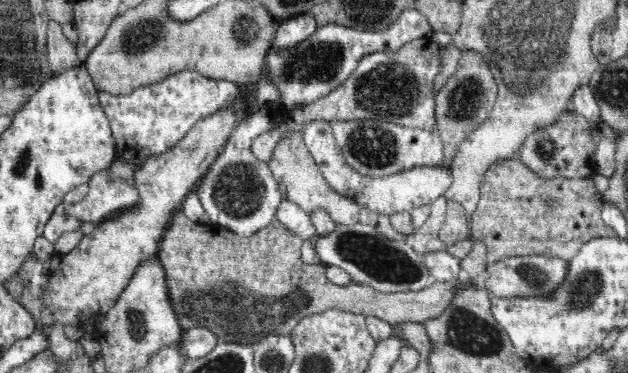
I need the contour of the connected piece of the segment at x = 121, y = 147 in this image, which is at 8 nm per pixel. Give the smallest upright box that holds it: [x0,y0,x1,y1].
[97,71,238,169]

